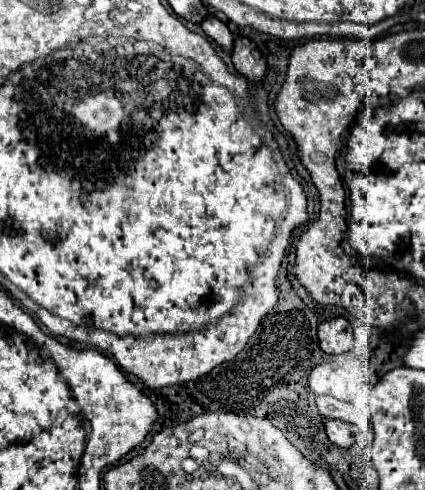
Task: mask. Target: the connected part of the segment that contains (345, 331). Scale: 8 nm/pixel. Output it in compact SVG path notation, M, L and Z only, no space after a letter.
M329 318L319 324L319 346L327 354L341 354L353 348L351 324L343 318Z

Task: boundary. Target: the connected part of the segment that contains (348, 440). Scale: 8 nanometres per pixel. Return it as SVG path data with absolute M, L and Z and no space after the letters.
M325 418L323 426L325 426L325 432L327 432L327 436L329 436L329 440L333 444L349 448L355 442L353 424L347 424L347 422L341 422L341 420L333 420L333 418Z

